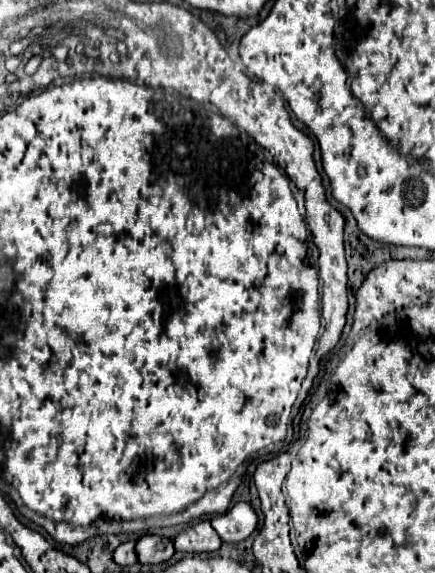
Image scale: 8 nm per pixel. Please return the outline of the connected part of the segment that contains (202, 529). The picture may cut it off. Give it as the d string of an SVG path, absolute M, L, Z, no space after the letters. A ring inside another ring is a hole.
M200 521L190 529L182 531L174 539L174 547L184 553L210 553L222 545L220 537L212 529L210 521Z

